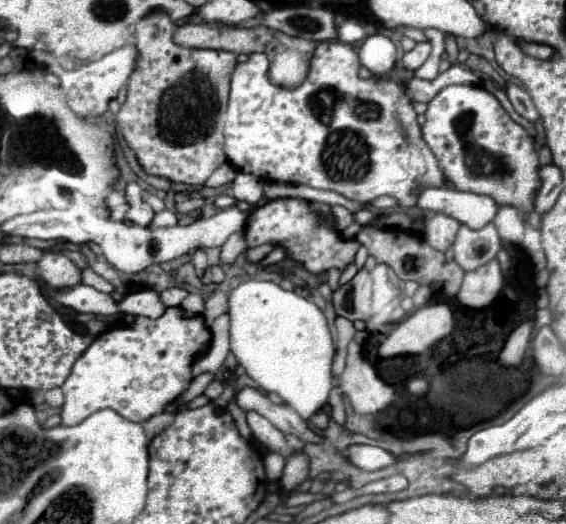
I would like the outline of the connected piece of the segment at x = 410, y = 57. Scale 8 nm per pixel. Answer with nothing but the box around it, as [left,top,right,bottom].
[401,41,431,71]

